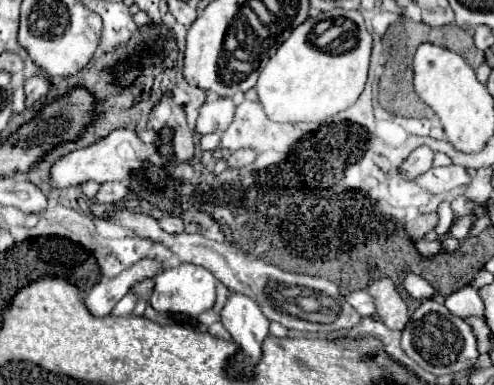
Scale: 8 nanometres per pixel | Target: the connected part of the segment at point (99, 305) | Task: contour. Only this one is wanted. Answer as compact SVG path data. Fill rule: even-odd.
M143 258L137 264L133 264L131 268L123 270L119 276L115 278L105 278L101 282L97 282L91 292L85 298L85 304L89 308L89 312L93 316L107 316L111 314L113 306L127 294L131 292L131 288L139 282L143 282L143 278L147 278L147 274L159 274L159 270L155 270L155 262Z

